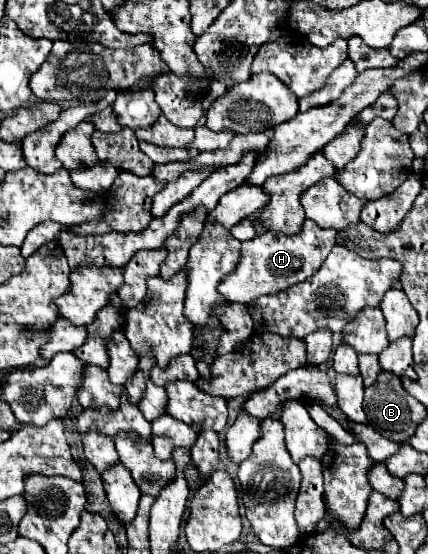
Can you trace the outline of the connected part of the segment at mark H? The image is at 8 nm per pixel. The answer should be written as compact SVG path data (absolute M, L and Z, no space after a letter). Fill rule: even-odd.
M309 219L303 223L301 233L297 233L297 235L265 231L265 233L257 235L255 239L245 241L241 245L241 259L239 259L235 271L231 271L229 275L223 277L217 291L225 299L237 301L243 305L251 303L259 295L271 295L275 291L283 291L285 287L291 287L307 277L311 277L319 269L319 265L323 263L323 259L329 255L329 251L335 245L335 235L337 235L337 231L321 229L317 223L313 223Z

